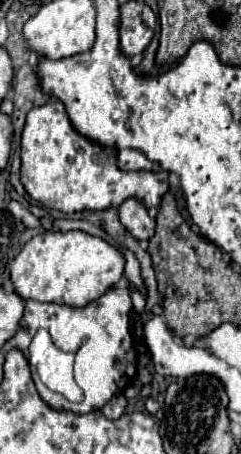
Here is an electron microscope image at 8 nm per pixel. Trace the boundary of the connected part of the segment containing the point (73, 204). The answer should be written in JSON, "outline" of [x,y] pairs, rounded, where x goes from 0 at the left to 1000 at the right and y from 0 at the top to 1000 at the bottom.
{"outline":[[[245,218],[120,244],[87,311],[87,359],[104,421],[178,456],[261,469],[485,460],[535,434],[618,460],[651,456],[701,421],[701,381],[502,377],[485,368],[485,328],[320,293]]]}

